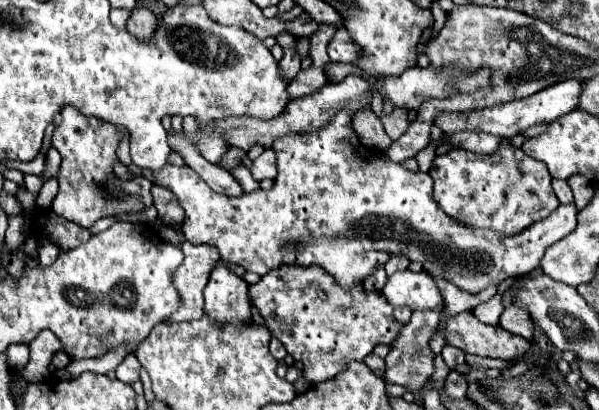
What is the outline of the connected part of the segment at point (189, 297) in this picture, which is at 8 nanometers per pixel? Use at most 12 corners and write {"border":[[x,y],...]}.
{"border":[[183,242],[175,270],[181,308],[169,322],[203,316],[203,288],[221,262],[215,246]]}

